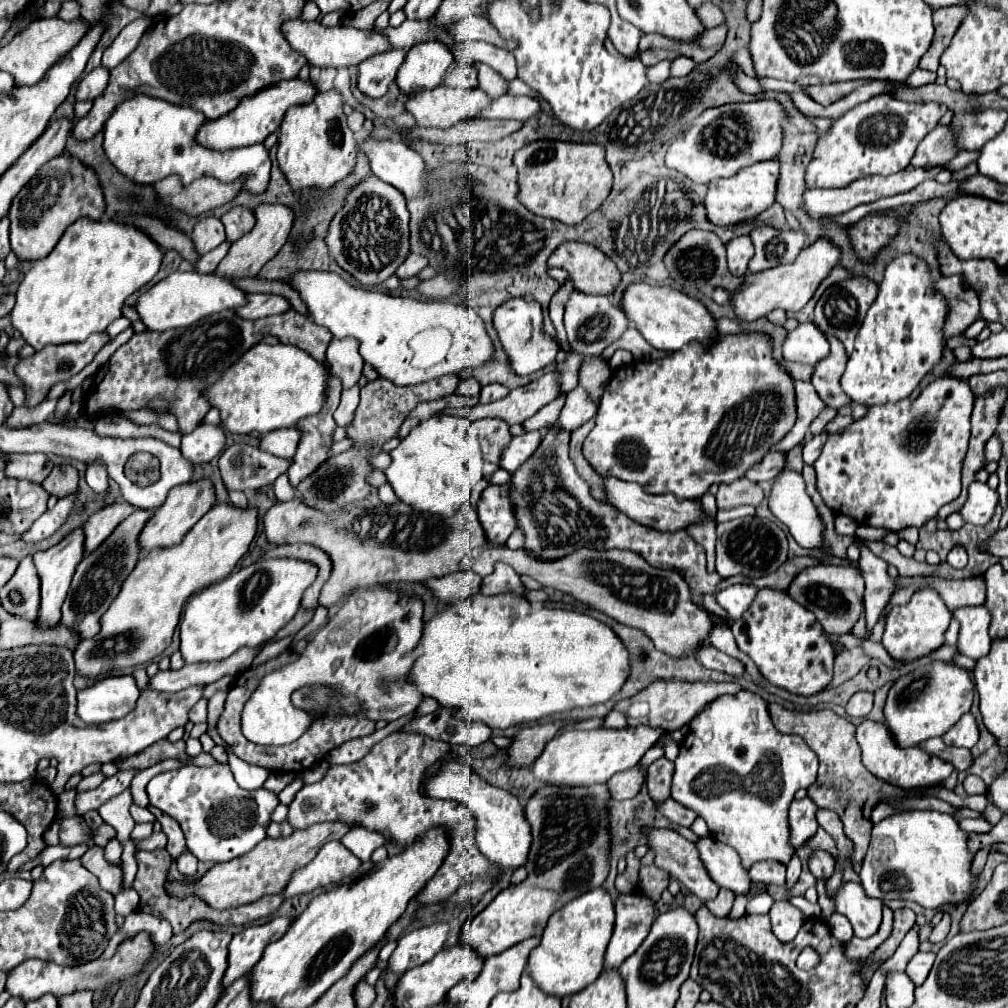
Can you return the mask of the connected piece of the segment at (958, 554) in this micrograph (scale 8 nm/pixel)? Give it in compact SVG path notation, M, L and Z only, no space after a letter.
M955 547L949 557L947 557L947 563L953 567L953 569L963 569L967 565L967 553L963 547Z

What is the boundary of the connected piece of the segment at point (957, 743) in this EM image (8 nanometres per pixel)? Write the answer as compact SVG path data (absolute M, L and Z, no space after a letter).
M965 713L945 735L943 735L945 745L953 747L967 747L971 749L979 741L979 729L975 723L975 717L971 713Z

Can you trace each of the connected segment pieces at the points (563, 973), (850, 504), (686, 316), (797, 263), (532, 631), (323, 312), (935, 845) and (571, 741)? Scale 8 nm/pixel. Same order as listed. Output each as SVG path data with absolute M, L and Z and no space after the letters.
M603 887L587 891L581 897L569 901L549 919L541 937L541 945L533 949L529 957L527 969L533 981L545 993L555 997L565 997L585 989L603 971L605 949L613 933L613 921L613 899Z
M939 377L931 381L921 395L909 403L899 405L875 405L867 415L853 421L843 431L831 433L823 447L821 457L815 461L817 489L823 501L835 511L853 517L859 525L883 527L889 531L901 531L907 527L923 527L929 519L937 517L937 511L955 501L961 493L961 467L967 455L971 437L971 411L975 395L967 381L955 377Z
M633 283L623 295L623 311L629 315L633 327L645 337L645 341L661 351L679 351L685 343L699 343L703 349L715 345L717 321L711 317L707 307L671 287L653 287L647 283Z
M819 239L811 247L805 247L793 263L767 269L761 273L747 273L741 287L733 293L735 315L741 321L757 321L759 317L771 313L773 309L783 309L783 311L803 309L807 301L813 297L819 283L825 279L825 275L837 265L839 255L841 253L833 243L829 243L827 239Z
M473 595L467 601L457 601L447 605L443 611L435 613L429 621L425 621L423 625L423 637L419 641L419 645L409 653L413 657L413 665L405 677L407 683L411 683L423 697L431 697L439 703L439 707L453 711L453 715L461 721L483 721L487 723L491 729L507 729L513 725L521 725L521 723L531 723L531 721L539 721L543 717L555 715L555 713L563 713L563 711L571 711L575 708L589 707L589 705L597 705L597 703L605 703L609 701L621 687L623 681L627 681L627 673L629 673L629 661L627 661L627 649L623 649L623 645L619 645L619 637L615 637L615 633L611 631L611 627L599 623L597 619L583 615L583 613L575 613L575 611L565 611L565 609L547 609L543 605L533 605L523 597L517 595Z
M325 271L295 273L291 287L299 291L317 325L327 327L335 339L355 337L365 363L395 385L417 385L431 377L481 367L493 357L485 325L471 307L365 291L349 287L337 273Z
M905 811L873 825L869 851L859 873L867 897L881 901L903 899L923 909L957 907L971 899L977 877L971 873L975 853L967 847L969 835L951 815L937 811Z
M625 727L625 729L595 729L595 731L577 731L577 729L567 729L559 735L555 735L539 759L533 765L533 773L539 781L551 783L551 773L553 773L553 783L555 785L593 785L599 781L609 781L615 773L627 771L635 767L641 757L645 755L647 749L651 749L659 737L665 731L661 727Z

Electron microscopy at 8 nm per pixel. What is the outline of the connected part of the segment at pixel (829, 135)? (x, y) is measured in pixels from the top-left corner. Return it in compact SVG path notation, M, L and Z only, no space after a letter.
M889 95L873 97L855 105L835 119L825 131L813 151L813 159L805 171L805 183L809 189L841 189L849 183L869 175L893 175L903 171L919 141L937 127L937 121L945 115L947 107L939 103L907 103Z

